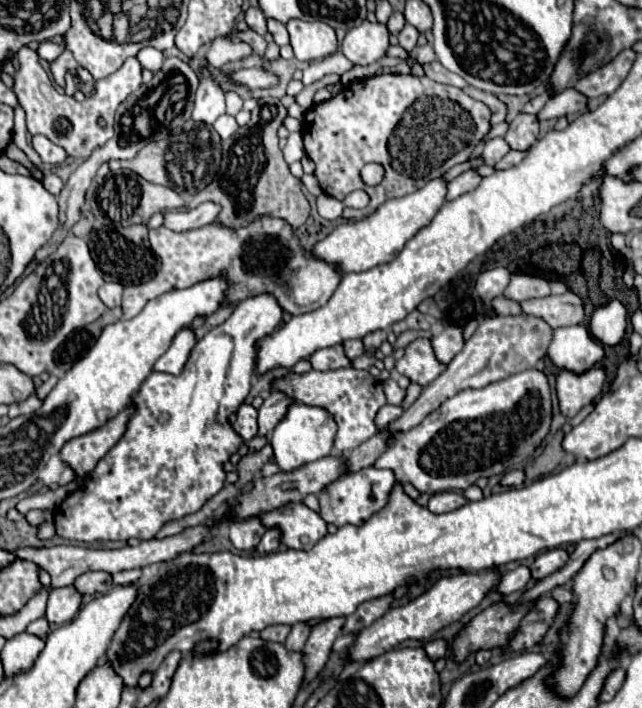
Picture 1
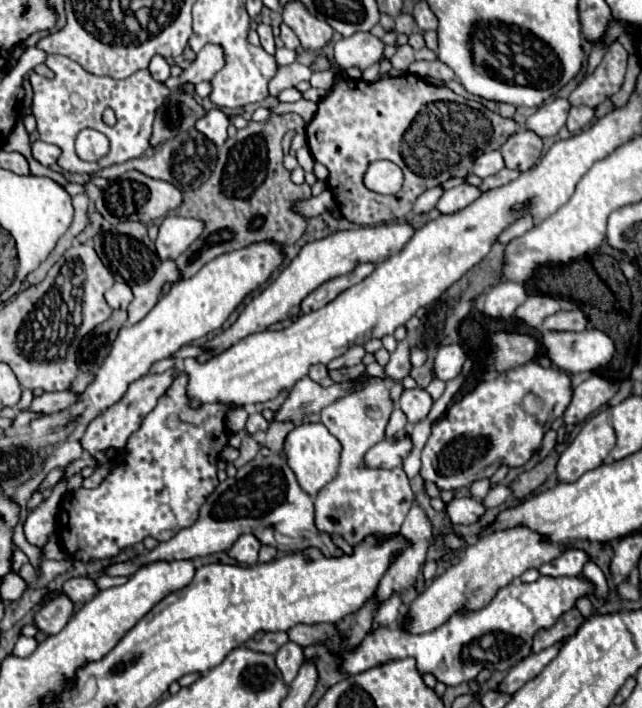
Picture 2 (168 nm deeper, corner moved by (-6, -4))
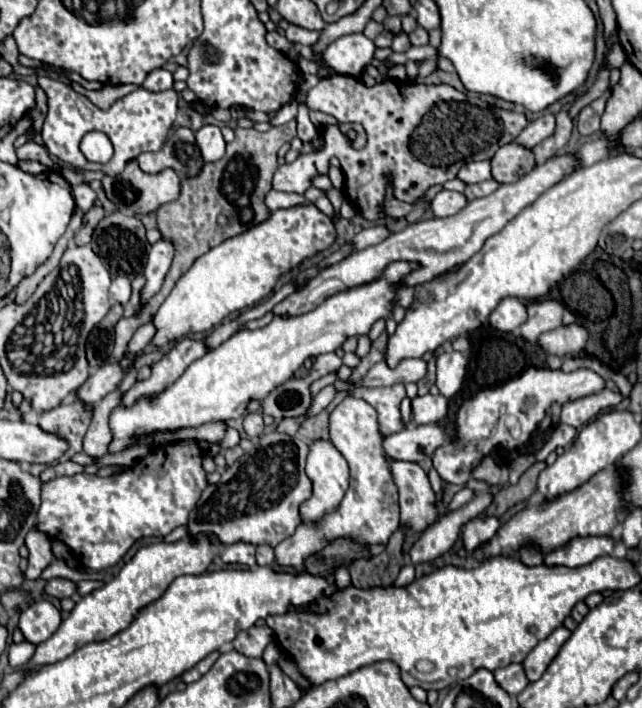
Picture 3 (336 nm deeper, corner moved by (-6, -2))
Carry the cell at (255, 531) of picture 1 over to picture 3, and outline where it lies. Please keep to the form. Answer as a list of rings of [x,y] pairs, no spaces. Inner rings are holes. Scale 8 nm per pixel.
[[[235,542],[235,544],[225,546],[225,552],[221,558],[227,564],[245,564],[249,568],[253,568],[257,564],[255,562],[255,546],[247,544],[247,542]]]

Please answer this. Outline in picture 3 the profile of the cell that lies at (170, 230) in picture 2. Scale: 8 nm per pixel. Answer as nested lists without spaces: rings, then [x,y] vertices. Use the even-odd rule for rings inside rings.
[[[159,238],[159,242],[155,242],[151,246],[151,252],[149,252],[149,258],[147,258],[147,264],[145,264],[147,284],[141,292],[143,302],[147,302],[161,288],[163,278],[169,272],[171,262],[173,262],[173,242]]]

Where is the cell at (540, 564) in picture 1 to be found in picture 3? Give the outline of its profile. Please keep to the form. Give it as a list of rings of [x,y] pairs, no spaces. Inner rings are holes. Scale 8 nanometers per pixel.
[[[587,536],[587,538],[575,538],[567,546],[545,554],[547,566],[585,566],[593,562],[599,556],[613,554],[615,540],[611,536]]]

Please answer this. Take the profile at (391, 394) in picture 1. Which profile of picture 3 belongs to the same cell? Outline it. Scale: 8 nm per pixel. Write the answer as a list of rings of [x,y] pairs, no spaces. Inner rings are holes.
[[[425,394],[425,396],[415,396],[411,400],[411,408],[413,408],[413,420],[415,424],[433,424],[445,418],[447,414],[447,398],[445,396],[433,396],[433,394]]]

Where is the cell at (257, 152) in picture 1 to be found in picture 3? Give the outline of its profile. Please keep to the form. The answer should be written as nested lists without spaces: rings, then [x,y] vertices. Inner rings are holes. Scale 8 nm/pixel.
[[[295,120],[283,124],[283,126],[273,126],[267,132],[257,132],[257,130],[245,130],[245,128],[235,128],[235,140],[227,144],[225,156],[215,164],[209,162],[203,166],[199,176],[189,178],[181,186],[181,196],[173,202],[163,204],[157,210],[157,228],[161,234],[175,244],[175,258],[171,264],[169,274],[165,276],[165,282],[161,290],[145,302],[145,306],[131,318],[121,318],[115,326],[117,338],[115,338],[115,348],[109,354],[107,362],[117,364],[121,356],[127,350],[129,340],[133,334],[149,322],[149,318],[157,312],[161,302],[169,296],[173,290],[175,282],[193,266],[197,258],[207,254],[213,246],[219,246],[221,242],[235,238],[237,234],[243,234],[245,230],[251,230],[253,226],[265,222],[269,218],[271,210],[265,206],[265,194],[271,190],[273,174],[277,170],[277,152],[285,142],[291,142],[297,134],[295,130]]]

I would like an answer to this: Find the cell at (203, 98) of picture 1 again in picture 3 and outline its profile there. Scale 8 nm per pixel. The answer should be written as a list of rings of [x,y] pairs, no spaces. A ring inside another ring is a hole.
[[[205,124],[203,128],[197,130],[195,136],[197,136],[197,144],[201,148],[205,162],[215,162],[225,154],[225,140],[217,126]]]

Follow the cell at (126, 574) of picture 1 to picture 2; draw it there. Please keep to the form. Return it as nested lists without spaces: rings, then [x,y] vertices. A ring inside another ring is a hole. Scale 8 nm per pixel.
[[[101,576],[101,578],[97,578],[95,580],[95,586],[99,588],[99,590],[107,590],[107,588],[111,588],[111,586],[119,586],[119,584],[125,584],[125,576]]]

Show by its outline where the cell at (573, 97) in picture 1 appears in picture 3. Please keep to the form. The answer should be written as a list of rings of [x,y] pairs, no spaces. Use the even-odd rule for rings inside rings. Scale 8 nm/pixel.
[[[543,114],[541,118],[537,118],[525,126],[525,130],[517,136],[517,142],[527,148],[533,148],[539,142],[543,142],[545,138],[549,138],[553,134],[553,130],[555,130],[555,114]]]

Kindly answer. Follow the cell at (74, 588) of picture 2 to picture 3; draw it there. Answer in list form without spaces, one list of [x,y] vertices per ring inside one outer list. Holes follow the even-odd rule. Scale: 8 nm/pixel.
[[[53,578],[51,582],[47,582],[45,592],[55,598],[73,598],[77,594],[77,584],[65,578]]]

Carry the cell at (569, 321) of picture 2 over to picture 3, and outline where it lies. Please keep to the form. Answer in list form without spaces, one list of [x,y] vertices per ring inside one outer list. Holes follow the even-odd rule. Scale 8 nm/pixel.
[[[579,322],[569,326],[559,326],[557,330],[549,330],[539,338],[539,344],[549,354],[557,354],[561,358],[585,352],[585,342],[587,342],[587,330]]]

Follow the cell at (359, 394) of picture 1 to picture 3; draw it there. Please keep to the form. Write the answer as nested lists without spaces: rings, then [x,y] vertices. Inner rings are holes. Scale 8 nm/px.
[[[345,396],[341,404],[329,416],[329,436],[337,450],[345,456],[351,468],[351,484],[345,492],[337,510],[325,514],[317,522],[305,522],[297,526],[295,534],[285,538],[279,546],[275,546],[275,560],[281,566],[291,566],[301,570],[305,558],[321,552],[325,546],[335,542],[337,538],[349,538],[353,542],[361,542],[365,546],[371,544],[387,544],[393,532],[399,528],[399,498],[397,486],[393,482],[393,472],[389,470],[389,462],[383,456],[381,442],[383,434],[377,422],[377,410],[369,406],[363,398]]]

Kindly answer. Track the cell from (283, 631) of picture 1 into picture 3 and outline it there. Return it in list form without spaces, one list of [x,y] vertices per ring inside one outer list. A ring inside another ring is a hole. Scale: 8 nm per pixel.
[[[251,626],[249,630],[243,630],[237,634],[237,638],[233,640],[233,646],[237,652],[245,656],[261,658],[267,644],[273,640],[275,640],[275,634],[269,626]]]

